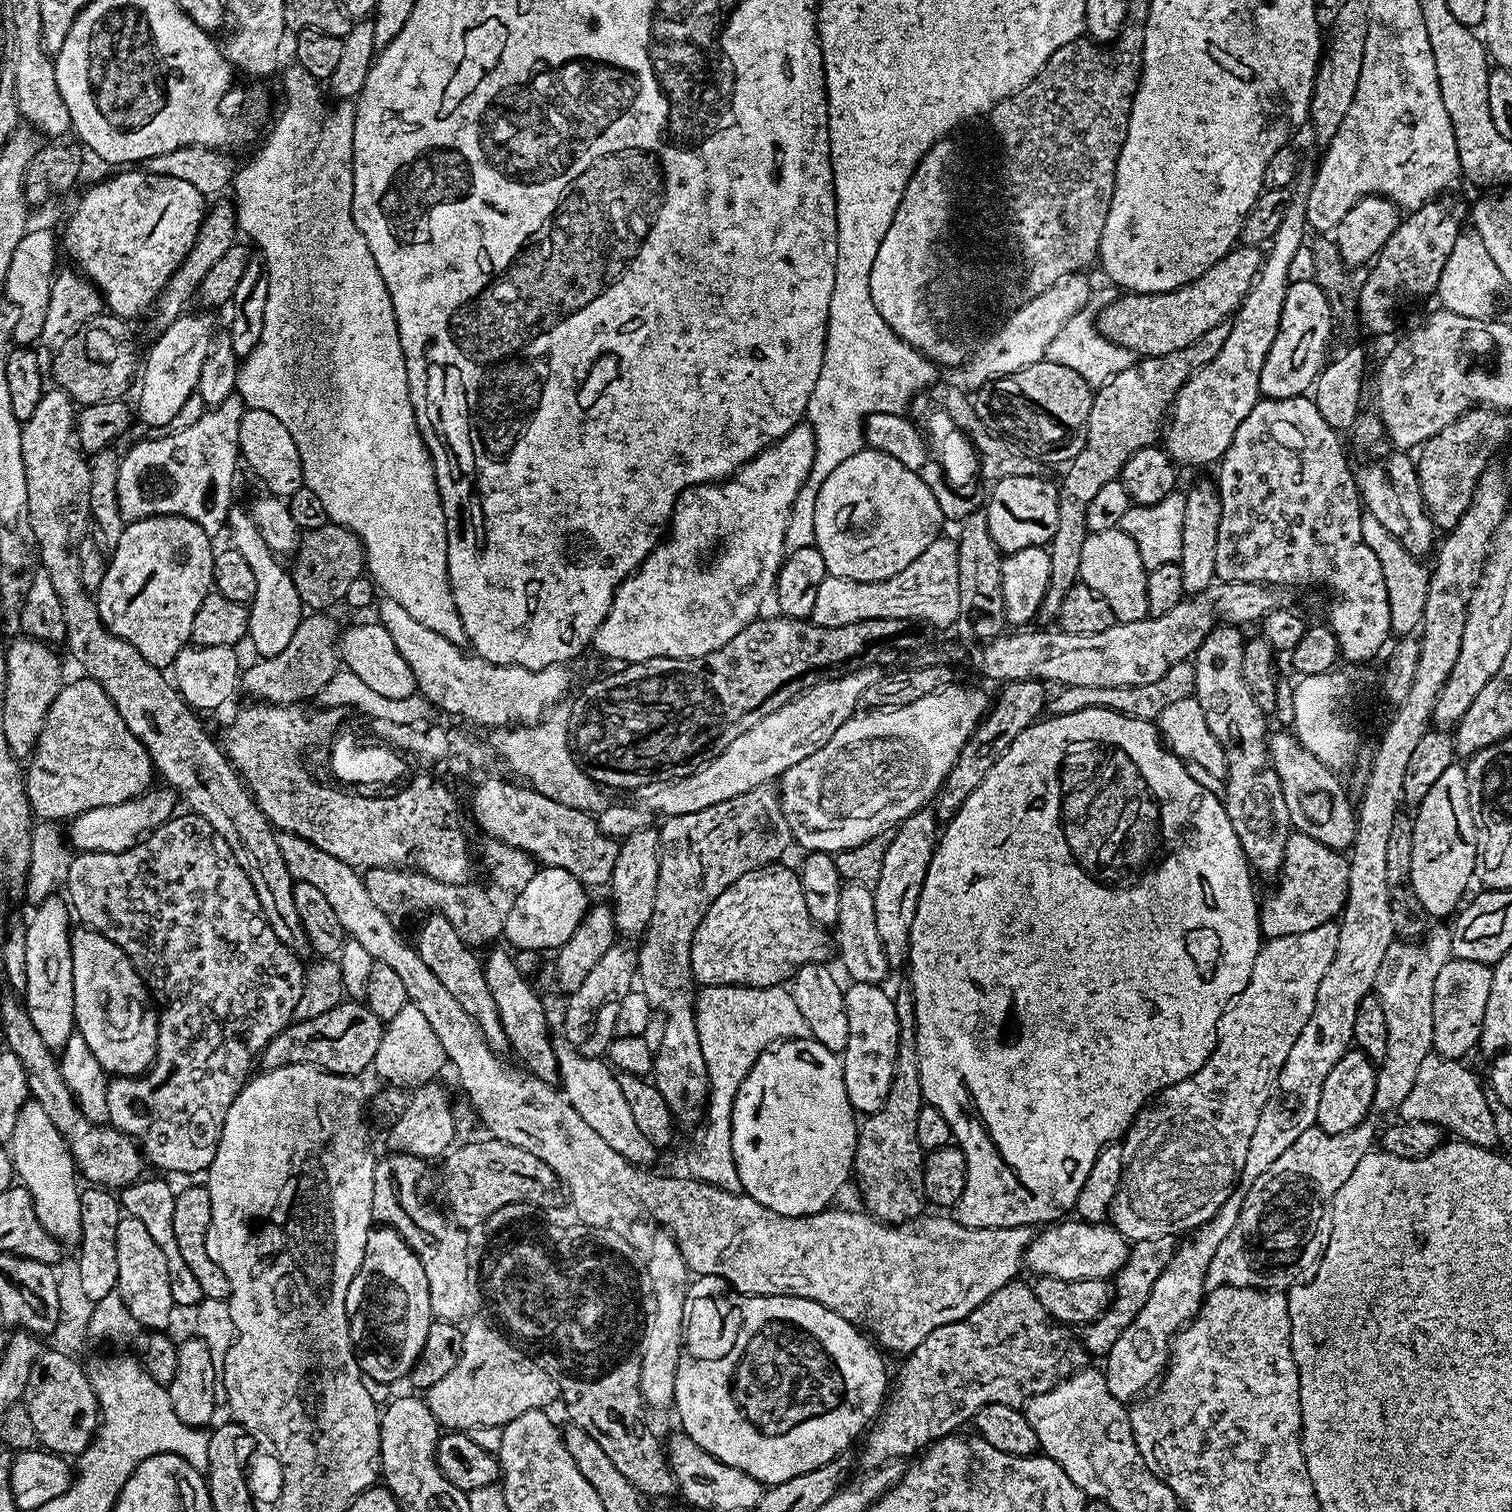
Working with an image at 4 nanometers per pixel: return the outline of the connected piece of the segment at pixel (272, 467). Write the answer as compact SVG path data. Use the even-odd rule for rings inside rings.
M245 407L238 427L239 455L243 463L265 484L271 495L281 498L293 496L299 488L304 487L304 471L298 454L298 446L294 446L294 438L290 438L290 430L270 414L270 410L258 410Z

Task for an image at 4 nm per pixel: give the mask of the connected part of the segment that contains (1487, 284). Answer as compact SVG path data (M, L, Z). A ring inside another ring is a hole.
M1474 230L1461 231L1454 250L1450 250L1450 258L1446 258L1446 266L1442 266L1442 278L1438 278L1435 290L1435 295L1444 303L1441 304L1443 311L1487 320L1497 315L1496 299L1504 291L1502 274L1498 274L1498 266L1494 266L1494 258L1490 258L1480 235Z

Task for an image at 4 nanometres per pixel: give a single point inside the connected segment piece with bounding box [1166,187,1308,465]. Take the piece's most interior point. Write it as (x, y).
(1212, 404)

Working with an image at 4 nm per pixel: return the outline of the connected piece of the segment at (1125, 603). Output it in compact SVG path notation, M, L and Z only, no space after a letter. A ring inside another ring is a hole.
M1121 528L1101 532L1089 532L1084 547L1084 573L1079 576L1082 583L1097 596L1104 599L1119 623L1138 622L1148 616L1146 582L1149 569L1144 567L1142 554L1134 546L1134 538Z

